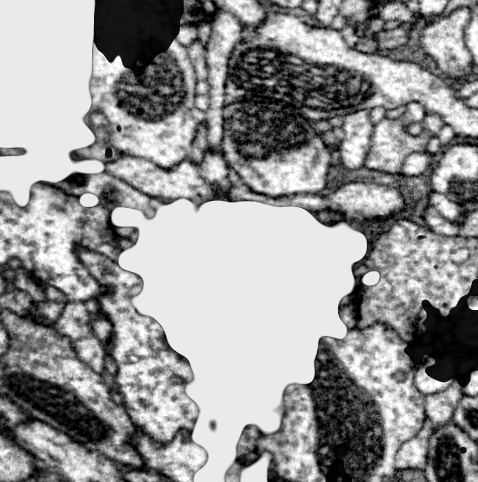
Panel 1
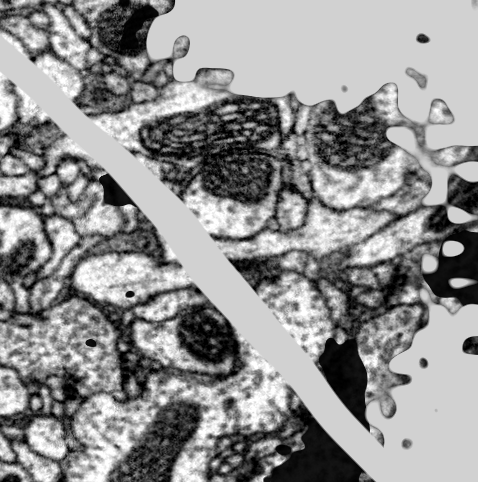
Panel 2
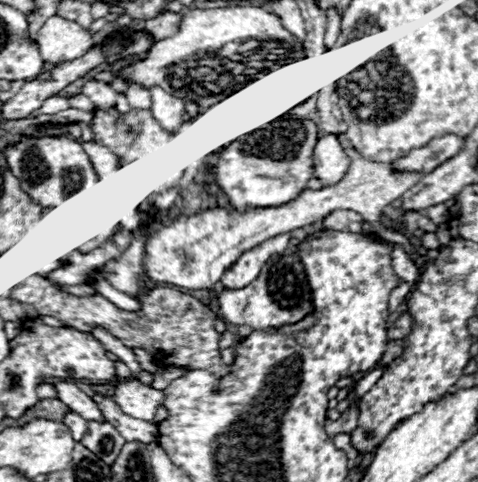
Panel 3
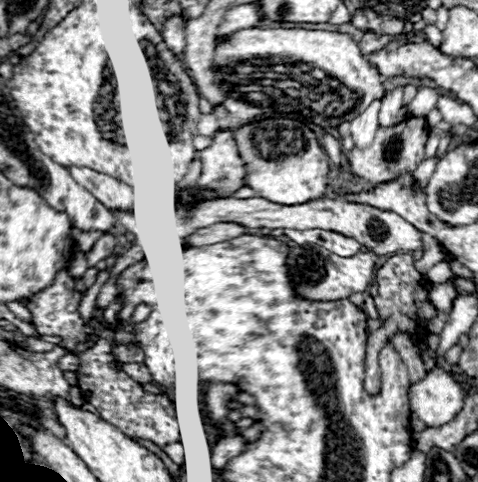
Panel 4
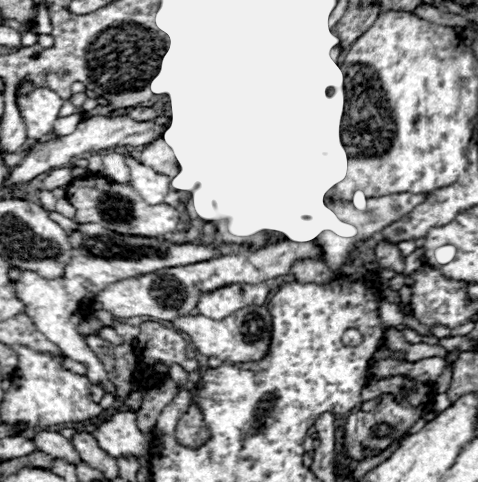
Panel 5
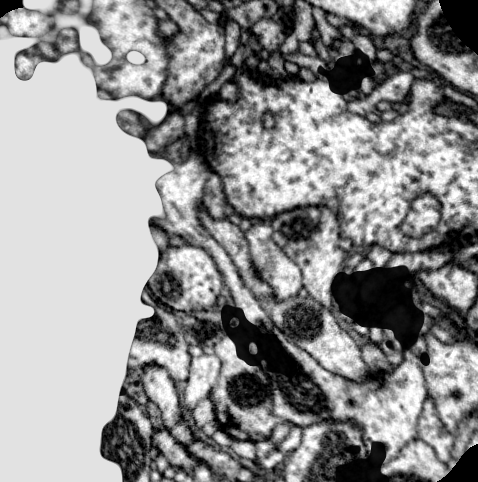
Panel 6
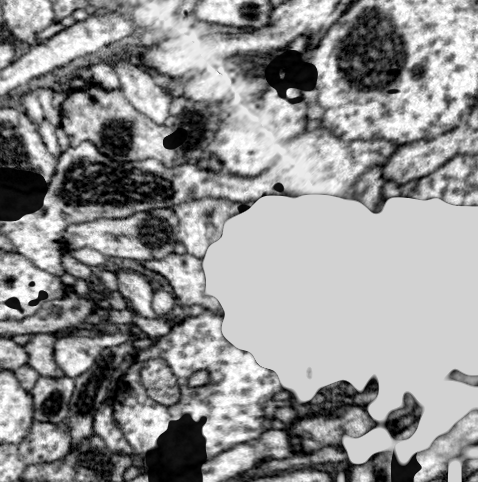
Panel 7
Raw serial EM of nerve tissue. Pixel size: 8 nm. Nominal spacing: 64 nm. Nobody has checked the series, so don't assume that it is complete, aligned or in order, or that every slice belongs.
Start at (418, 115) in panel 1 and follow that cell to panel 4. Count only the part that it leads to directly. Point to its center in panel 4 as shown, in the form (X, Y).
(423, 102)

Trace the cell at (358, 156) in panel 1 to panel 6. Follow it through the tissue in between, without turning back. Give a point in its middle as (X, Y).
(205, 368)

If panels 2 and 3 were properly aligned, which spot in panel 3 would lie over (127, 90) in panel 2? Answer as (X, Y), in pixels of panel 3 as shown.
(141, 31)

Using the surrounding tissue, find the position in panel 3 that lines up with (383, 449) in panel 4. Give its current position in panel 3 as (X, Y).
(195, 443)

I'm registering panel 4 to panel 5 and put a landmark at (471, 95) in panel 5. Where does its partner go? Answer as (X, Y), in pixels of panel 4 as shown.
(18, 98)

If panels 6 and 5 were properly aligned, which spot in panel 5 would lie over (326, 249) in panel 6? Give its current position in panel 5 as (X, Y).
(219, 344)

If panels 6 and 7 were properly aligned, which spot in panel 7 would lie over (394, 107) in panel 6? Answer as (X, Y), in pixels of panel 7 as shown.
(275, 420)

